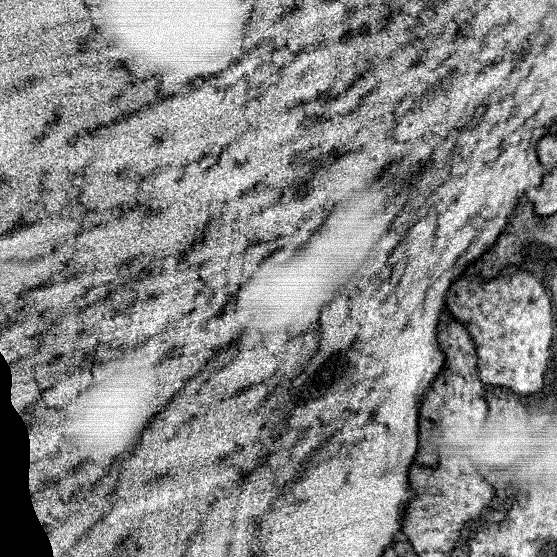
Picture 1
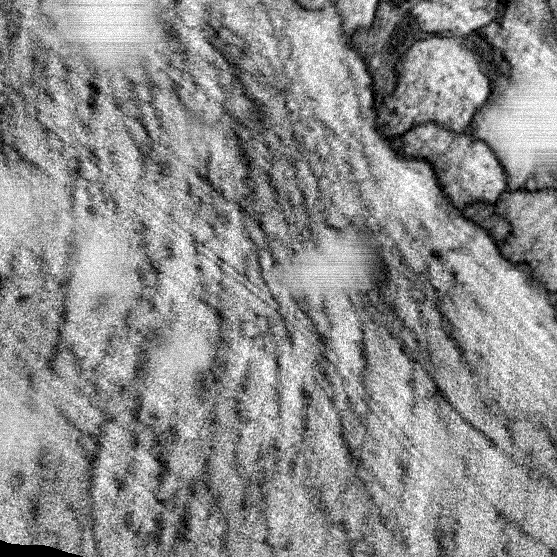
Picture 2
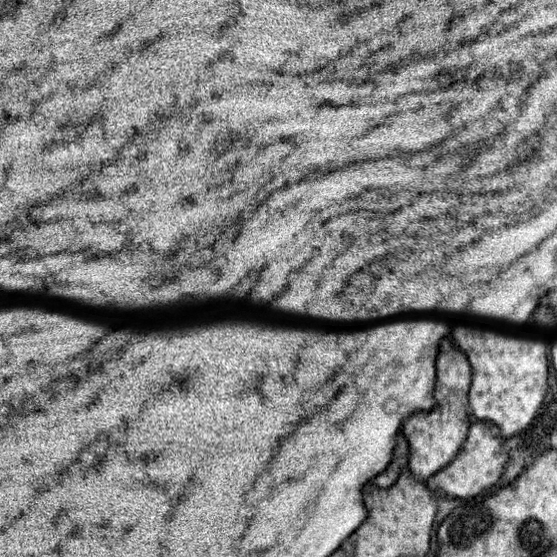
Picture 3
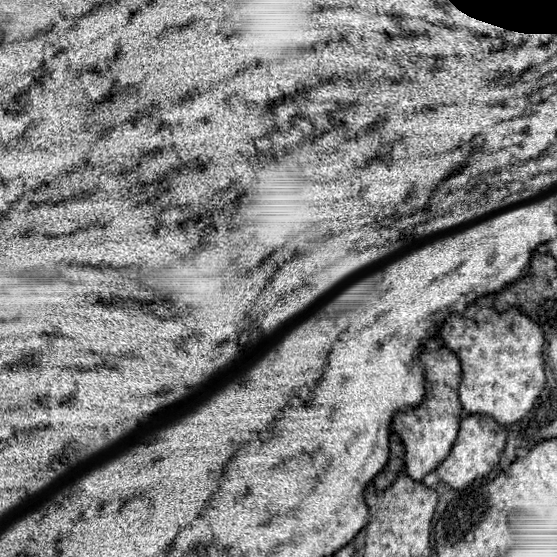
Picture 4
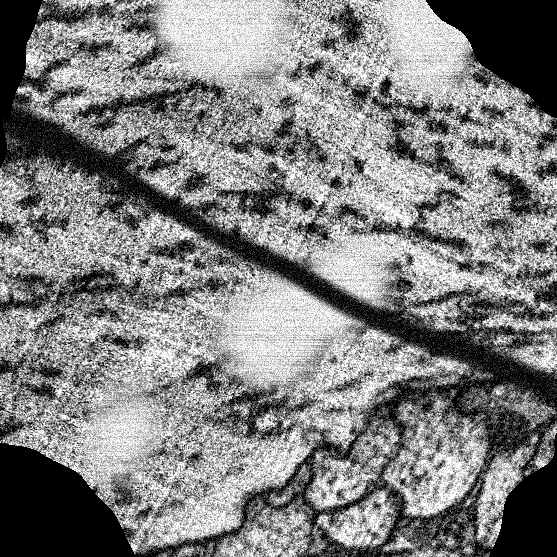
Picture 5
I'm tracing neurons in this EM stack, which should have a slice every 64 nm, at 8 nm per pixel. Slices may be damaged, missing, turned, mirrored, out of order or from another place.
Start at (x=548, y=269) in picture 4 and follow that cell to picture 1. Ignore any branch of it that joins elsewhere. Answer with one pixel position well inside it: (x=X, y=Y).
(x=536, y=243)

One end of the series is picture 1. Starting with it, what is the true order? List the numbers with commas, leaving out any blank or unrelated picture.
1, 2, 5, 3, 4

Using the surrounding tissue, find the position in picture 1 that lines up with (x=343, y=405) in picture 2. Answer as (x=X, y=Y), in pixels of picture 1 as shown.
(x=188, y=391)

